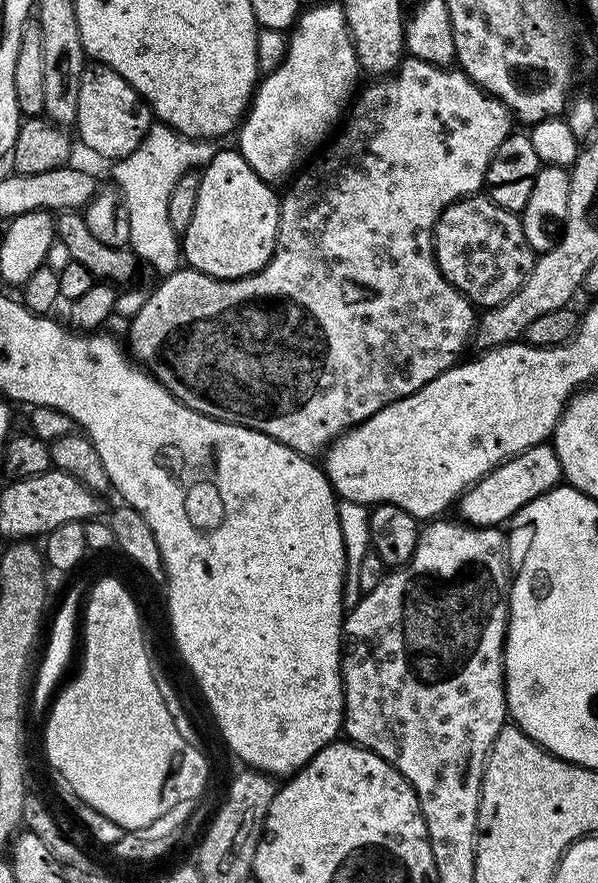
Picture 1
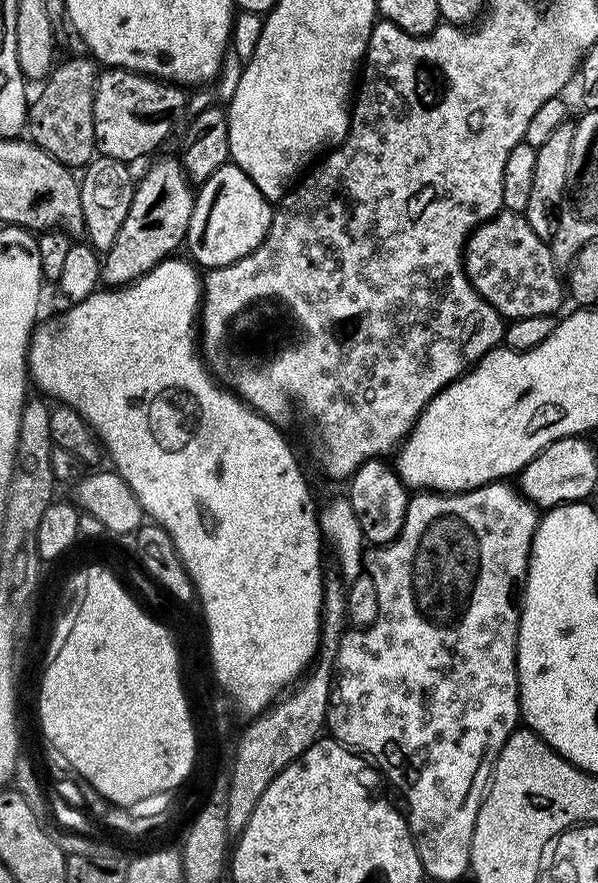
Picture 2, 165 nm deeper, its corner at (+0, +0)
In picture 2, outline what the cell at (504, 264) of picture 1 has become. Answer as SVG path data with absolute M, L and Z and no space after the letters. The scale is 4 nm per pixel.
M501 210L489 218L485 224L479 224L468 243L464 245L464 273L468 281L498 310L500 315L509 321L535 316L556 316L559 313L560 303L566 300L566 292L562 287L562 276L558 273L558 265L552 257L552 250L547 240L540 240L534 230L530 230L530 222L518 212Z

